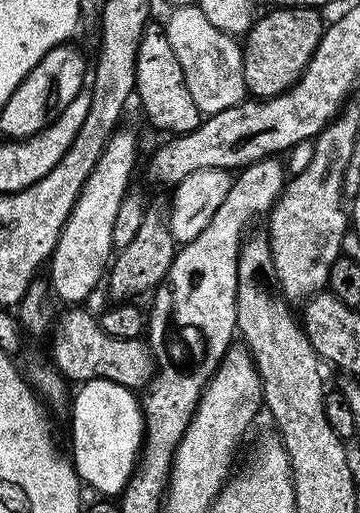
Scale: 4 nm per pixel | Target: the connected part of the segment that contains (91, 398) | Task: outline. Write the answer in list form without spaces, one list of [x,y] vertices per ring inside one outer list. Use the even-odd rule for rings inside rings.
[[[106,379],[83,382],[77,390],[78,395],[75,398],[73,395],[72,398],[74,415],[70,418],[70,438],[74,441],[74,471],[89,489],[91,486],[92,489],[99,490],[102,493],[99,495],[121,495],[138,464],[144,441],[139,399],[133,389]]]

